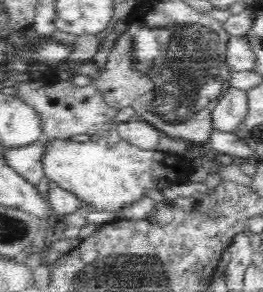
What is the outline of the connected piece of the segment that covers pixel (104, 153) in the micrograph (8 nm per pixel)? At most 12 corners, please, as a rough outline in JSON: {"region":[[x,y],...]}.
{"region":[[109,121],[50,141],[44,174],[118,214],[191,181],[185,155],[145,150]]}

